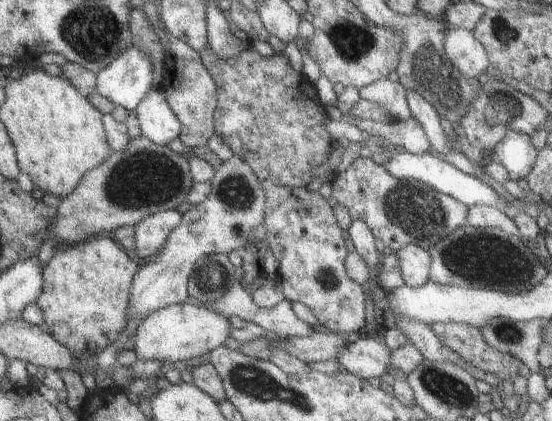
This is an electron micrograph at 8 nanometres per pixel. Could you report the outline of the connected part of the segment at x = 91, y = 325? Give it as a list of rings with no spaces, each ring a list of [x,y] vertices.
[[[101,237],[88,240],[88,242],[81,242],[77,245],[70,246],[60,246],[53,256],[52,260],[44,267],[45,274],[45,285],[42,296],[37,300],[37,303],[42,307],[42,310],[45,314],[46,324],[49,326],[49,331],[60,341],[63,342],[66,346],[69,346],[77,357],[80,357],[81,354],[87,355],[97,355],[99,352],[106,350],[110,345],[113,345],[128,328],[129,320],[129,310],[131,308],[131,298],[133,297],[133,284],[135,283],[135,278],[140,273],[142,267],[138,264],[138,260],[135,256],[127,251],[124,246],[121,246],[120,243],[113,239],[112,237]]]

